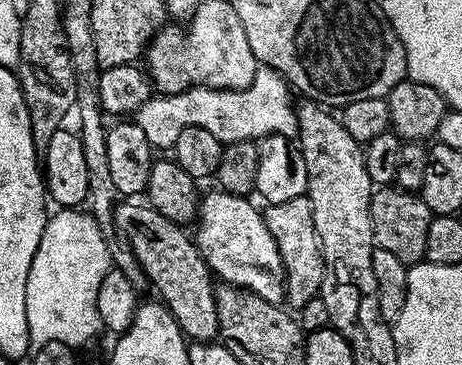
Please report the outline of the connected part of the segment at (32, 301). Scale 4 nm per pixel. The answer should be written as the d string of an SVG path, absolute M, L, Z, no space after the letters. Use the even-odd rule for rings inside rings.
M63 207L55 212L48 216L47 226L43 228L25 287L25 311L31 320L31 344L38 347L59 342L81 349L87 341L101 333L97 287L101 287L101 279L105 279L109 268L108 262L103 260L107 257L105 239L98 230L98 223L86 211Z

